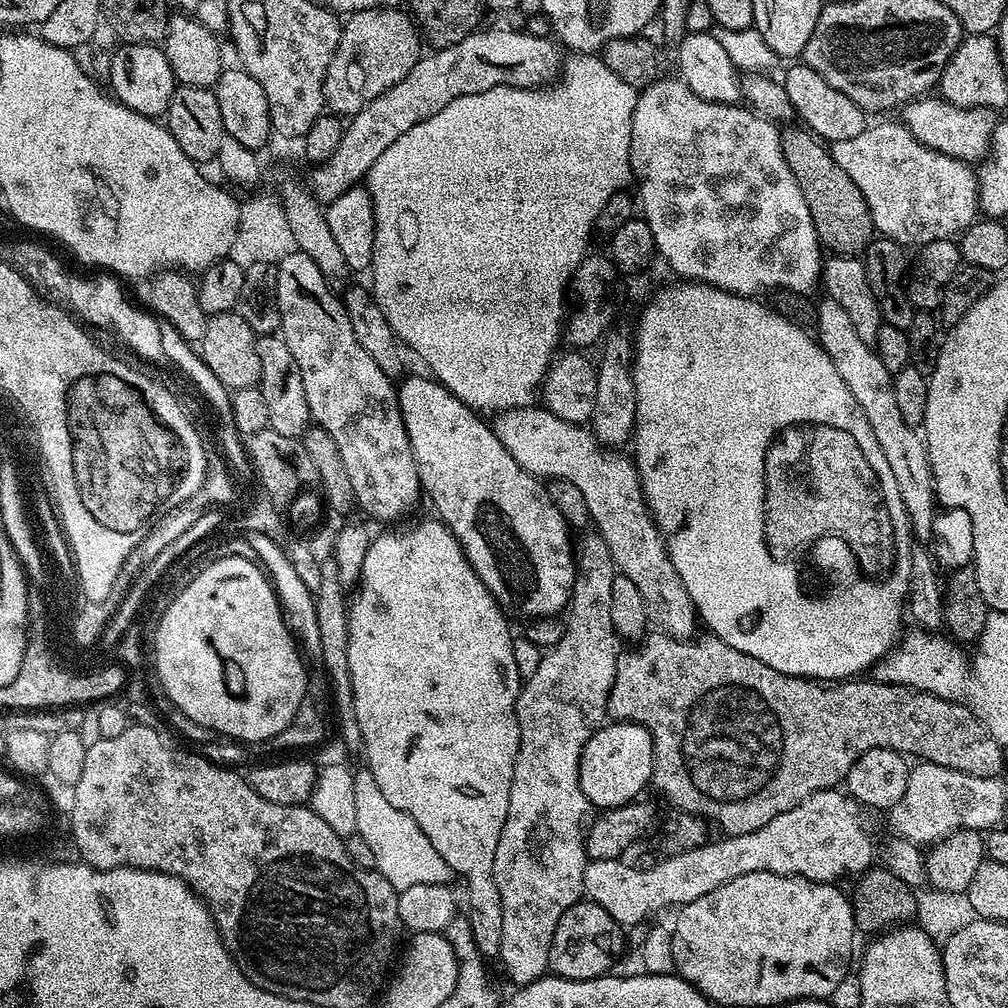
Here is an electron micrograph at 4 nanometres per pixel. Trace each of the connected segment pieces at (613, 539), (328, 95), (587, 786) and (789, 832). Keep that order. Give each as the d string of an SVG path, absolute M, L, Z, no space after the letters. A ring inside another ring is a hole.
M543 406L495 413L490 427L498 442L506 446L510 458L531 476L574 482L582 490L591 523L600 527L599 536L610 546L617 573L630 578L642 594L647 623L675 640L689 639L696 624L698 628L696 608L686 586L682 586L682 578L678 578L678 570L674 570L674 562L670 562L660 527L644 501L635 463L629 457L627 460L622 451L605 447L587 427L566 422Z
M380 7L353 12L343 21L340 41L326 70L324 102L335 115L351 118L378 94L390 90L414 66L422 55L422 33L403 7ZM404 10L404 12L403 12Z
M608 722L588 739L580 759L580 785L593 809L630 804L652 779L652 735L641 724Z
M824 788L798 802L794 810L778 814L778 818L766 822L757 832L705 842L689 852L661 859L661 864L653 868L631 868L620 858L592 860L584 869L584 892L591 903L602 906L617 924L638 926L651 912L667 904L689 904L694 898L702 898L702 894L710 894L710 890L718 890L718 886L751 872L773 872L821 882L836 882L839 876L856 878L874 864L872 840L864 833L864 824L856 811L857 805L843 791Z

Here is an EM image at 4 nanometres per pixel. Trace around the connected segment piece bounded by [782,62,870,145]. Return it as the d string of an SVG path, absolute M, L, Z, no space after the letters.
M803 62L789 64L792 65L789 66L788 73L782 76L786 98L790 98L795 119L800 119L799 123L811 135L831 145L846 138L855 138L857 134L862 134L864 128L869 127L869 117L860 109L858 102L846 98L842 90L834 90L834 86L830 86L830 82L826 82L818 70L810 70L810 66Z

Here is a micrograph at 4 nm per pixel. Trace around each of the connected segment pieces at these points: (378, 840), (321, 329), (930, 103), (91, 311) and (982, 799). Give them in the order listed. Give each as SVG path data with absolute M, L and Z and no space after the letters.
M367 770L353 775L354 810L358 814L355 835L366 838L370 851L374 853L375 871L390 882L394 889L422 886L423 884L448 884L454 873L446 862L442 862L442 854L430 846L430 838L422 832L418 822L410 818L398 806L390 806L386 794L378 790L378 782L374 782L374 774Z
M294 251L292 254L279 260L276 264L277 268L277 290L276 298L281 312L281 324L279 331L284 337L286 346L290 346L290 354L294 354L294 362L298 362L298 370L302 374L302 386L306 390L306 402L310 402L310 414L313 421L319 427L324 428L326 433L334 438L334 442L338 444L338 451L342 456L343 465L350 474L350 483L353 486L353 494L355 503L358 505L359 511L362 510L368 516L373 516L376 520L396 520L399 516L404 516L416 503L419 502L420 496L422 500L422 485L420 482L420 474L416 465L415 450L412 449L410 438L406 434L406 426L404 425L404 415L400 409L400 398L398 395L397 385L394 383L393 377L387 376L378 366L378 362L374 362L374 358L370 358L370 354L366 354L366 350L362 350L362 346L358 342L358 338L354 338L354 326L350 326L350 318L344 309L344 301L339 295L332 293L329 277L322 274L322 270L318 270L318 266L314 266L314 262L310 262L310 258L305 252Z
M917 98L903 105L902 123L910 134L918 138L922 146L930 146L930 150L938 150L965 162L983 161L990 148L992 132L996 129L997 113L991 108L954 106L943 98L928 99L932 98Z
M40 250L35 254L34 268L37 287L43 291L50 290L51 299L66 305L73 313L78 312L88 322L112 328L140 357L150 362L163 361L159 321L149 311L142 312L134 306L122 292L117 279L106 276L102 283L94 283L80 278L68 272L63 264L46 250Z
M920 762L908 774L906 794L890 810L897 837L917 846L931 846L958 828L991 830L1004 816L1004 788L1001 781L987 776L971 776L941 764Z

